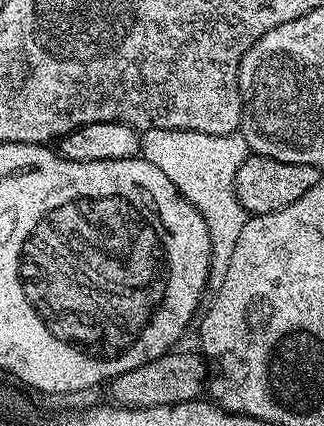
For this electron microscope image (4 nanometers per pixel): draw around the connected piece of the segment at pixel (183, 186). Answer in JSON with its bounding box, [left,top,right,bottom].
[140,130,249,280]

